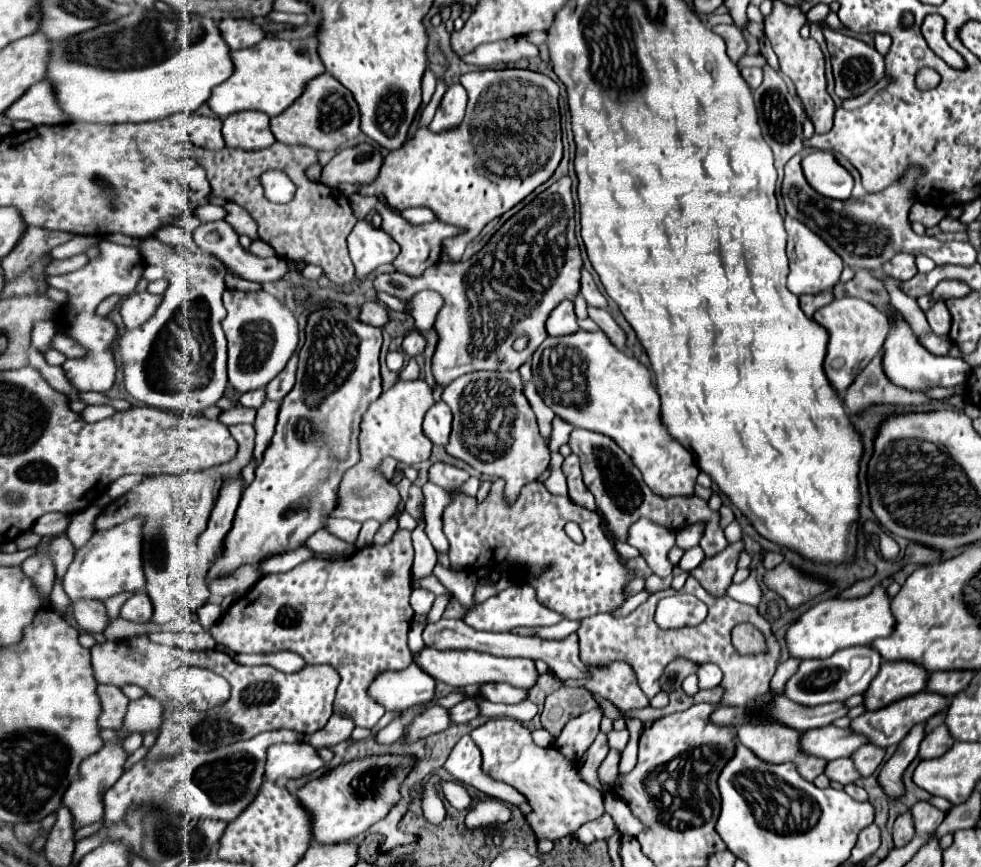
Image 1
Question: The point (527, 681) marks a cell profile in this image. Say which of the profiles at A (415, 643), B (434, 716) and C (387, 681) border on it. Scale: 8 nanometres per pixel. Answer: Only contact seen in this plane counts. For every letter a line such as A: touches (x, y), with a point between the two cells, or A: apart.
A: touches (418, 654)
B: apart
C: touches (427, 672)

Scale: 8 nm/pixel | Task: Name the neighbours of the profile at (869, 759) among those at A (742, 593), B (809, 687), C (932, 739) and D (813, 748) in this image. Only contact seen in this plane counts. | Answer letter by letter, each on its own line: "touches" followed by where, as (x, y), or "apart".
A: apart
B: apart
C: apart
D: touches (857, 748)

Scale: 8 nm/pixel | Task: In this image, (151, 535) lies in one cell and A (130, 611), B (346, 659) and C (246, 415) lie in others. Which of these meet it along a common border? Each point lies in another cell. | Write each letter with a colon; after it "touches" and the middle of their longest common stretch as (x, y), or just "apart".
A: touches (148, 596)
B: touches (251, 588)
C: touches (240, 423)

